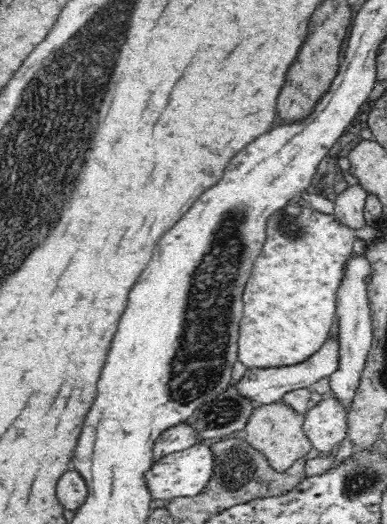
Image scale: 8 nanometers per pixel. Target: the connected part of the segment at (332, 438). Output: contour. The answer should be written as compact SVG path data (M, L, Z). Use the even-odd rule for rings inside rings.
M328 395L305 415L303 429L312 448L321 455L335 455L348 432L348 408Z

